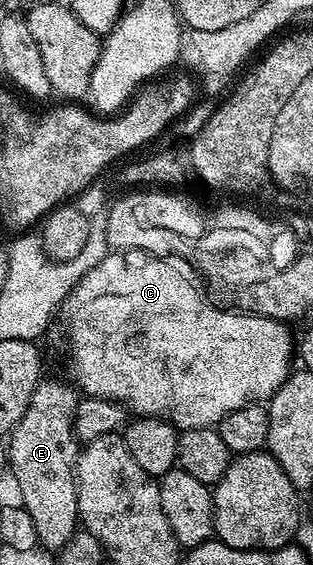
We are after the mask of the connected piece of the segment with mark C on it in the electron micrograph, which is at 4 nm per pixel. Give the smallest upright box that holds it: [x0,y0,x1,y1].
[56,250,296,432]

